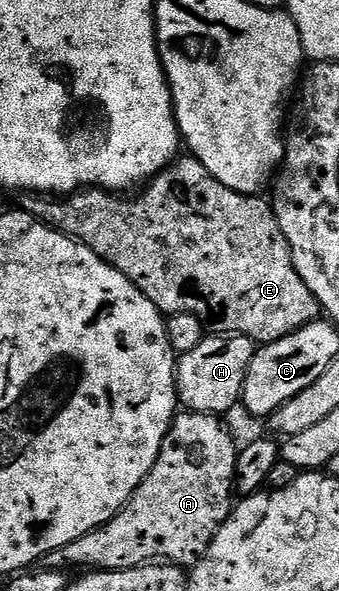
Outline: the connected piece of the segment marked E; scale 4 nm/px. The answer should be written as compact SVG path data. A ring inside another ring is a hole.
M193 156L179 157L173 164L167 166L157 178L153 179L146 189L138 192L143 192L143 194L135 193L133 196L123 196L118 192L97 188L80 190L69 197L26 192L21 195L20 208L26 214L31 214L33 218L40 220L45 226L52 227L53 230L64 236L74 238L92 252L96 252L96 256L100 256L112 268L116 268L124 276L128 276L128 280L132 280L132 284L136 284L136 288L140 288L140 292L144 292L144 296L148 296L148 300L152 300L152 304L156 304L156 308L161 310L163 315L196 316L200 321L205 322L215 335L243 334L244 337L252 339L256 344L265 344L280 340L289 334L295 334L300 328L304 328L319 317L320 307L316 296L312 296L312 292L308 292L308 284L304 284L304 280L300 280L300 272L296 272L296 268L292 264L292 252L288 240L284 236L284 232L280 232L280 224L274 215L273 205L267 199L265 202L265 197L241 194L240 192L232 192L232 188L224 188L224 184L220 184L220 180L216 180L216 176L212 176L208 172L208 168L204 168L204 164L200 164L198 159Z

